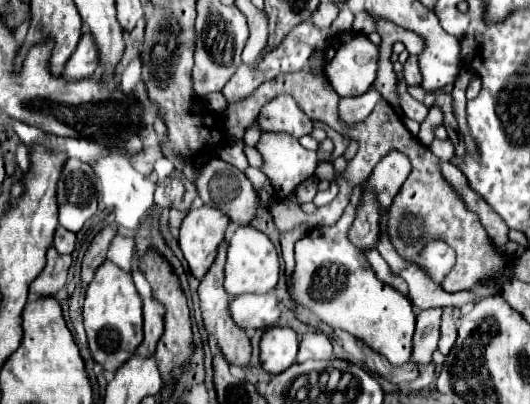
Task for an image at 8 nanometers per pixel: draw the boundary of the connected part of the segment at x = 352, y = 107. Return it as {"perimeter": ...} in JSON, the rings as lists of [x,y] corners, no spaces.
{"perimeter":[[[375,88],[367,90],[363,96],[341,98],[339,100],[339,118],[341,118],[341,124],[343,126],[355,126],[355,124],[363,122],[367,118],[367,114],[375,108],[379,98],[381,98],[381,94]]]}

